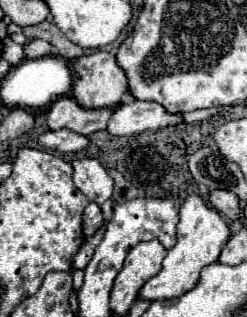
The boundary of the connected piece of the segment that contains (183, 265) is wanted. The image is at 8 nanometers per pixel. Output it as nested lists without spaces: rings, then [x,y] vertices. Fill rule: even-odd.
[[[192,193],[186,197],[186,201],[180,207],[180,223],[178,223],[178,241],[176,245],[166,253],[162,271],[146,281],[146,285],[140,289],[140,299],[174,299],[188,291],[192,291],[200,279],[200,271],[218,261],[220,251],[224,243],[230,239],[230,225],[226,219],[206,203],[200,195]]]

